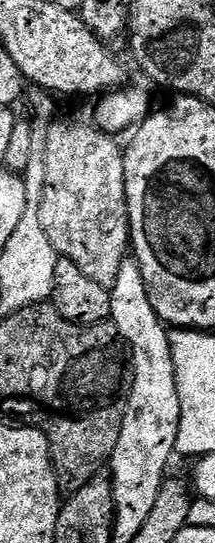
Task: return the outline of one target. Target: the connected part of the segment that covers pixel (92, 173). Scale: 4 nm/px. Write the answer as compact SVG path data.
M56 120L49 131L48 163L46 176L43 178L40 219L60 257L69 259L94 279L108 287L115 284L117 271L129 253L131 220L127 214L127 196L125 195L125 167L123 166L124 150L116 138L103 132L94 124L78 125L75 121Z

